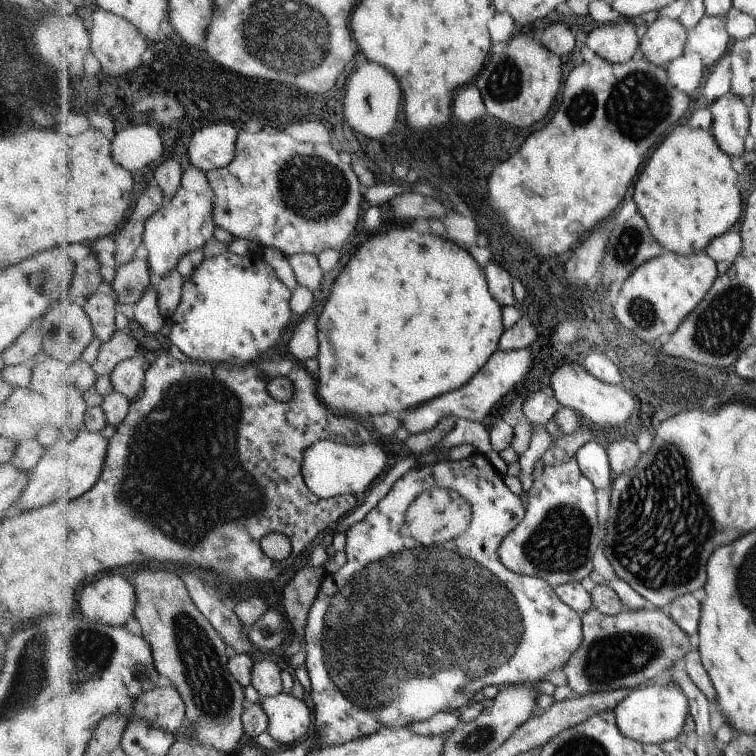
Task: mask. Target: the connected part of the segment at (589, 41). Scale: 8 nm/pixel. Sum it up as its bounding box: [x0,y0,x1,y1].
[585,20,638,63]

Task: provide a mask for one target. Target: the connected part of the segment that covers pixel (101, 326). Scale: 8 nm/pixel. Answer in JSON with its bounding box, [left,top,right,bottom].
[83,288,120,345]

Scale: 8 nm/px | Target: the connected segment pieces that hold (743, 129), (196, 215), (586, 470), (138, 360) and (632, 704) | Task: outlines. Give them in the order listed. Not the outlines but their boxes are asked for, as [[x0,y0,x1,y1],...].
[[703,91,749,163],[145,164,217,277],[575,441,612,490],[111,354,151,401],[613,680,690,745]]

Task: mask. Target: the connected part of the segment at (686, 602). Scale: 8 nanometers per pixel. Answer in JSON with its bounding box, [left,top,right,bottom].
[667,593,702,648]

